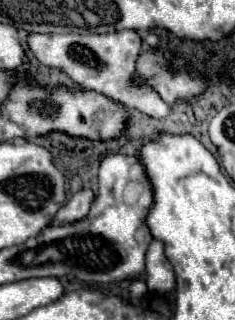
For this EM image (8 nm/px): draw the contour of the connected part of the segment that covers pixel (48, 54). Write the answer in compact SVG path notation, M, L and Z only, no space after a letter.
M134 30L114 34L28 34L28 48L48 68L64 70L74 82L88 90L96 90L126 108L140 110L152 118L170 114L170 106L148 86L138 84L134 76L134 62L140 54L142 40Z

